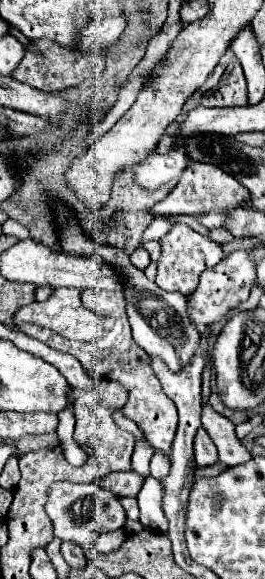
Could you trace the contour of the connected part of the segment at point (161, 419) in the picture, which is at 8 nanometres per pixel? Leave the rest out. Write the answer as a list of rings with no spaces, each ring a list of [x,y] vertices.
[[[86,288],[86,290],[82,290],[82,300],[84,300],[84,306],[90,308],[94,314],[98,314],[104,322],[104,328],[106,328],[104,336],[96,342],[70,342],[70,340],[60,338],[52,330],[42,330],[42,328],[30,326],[30,324],[20,326],[20,330],[36,340],[42,340],[44,344],[48,344],[54,350],[72,354],[74,358],[80,360],[84,370],[96,374],[98,378],[108,378],[108,380],[116,380],[116,382],[124,384],[130,390],[130,396],[128,396],[128,402],[122,408],[122,412],[138,424],[138,428],[144,432],[146,440],[152,444],[154,450],[170,456],[176,426],[178,426],[176,406],[174,406],[174,402],[170,402],[170,398],[166,398],[166,394],[162,394],[162,386],[150,368],[150,356],[132,338],[130,322],[126,318],[126,310],[122,306],[122,294]]]

